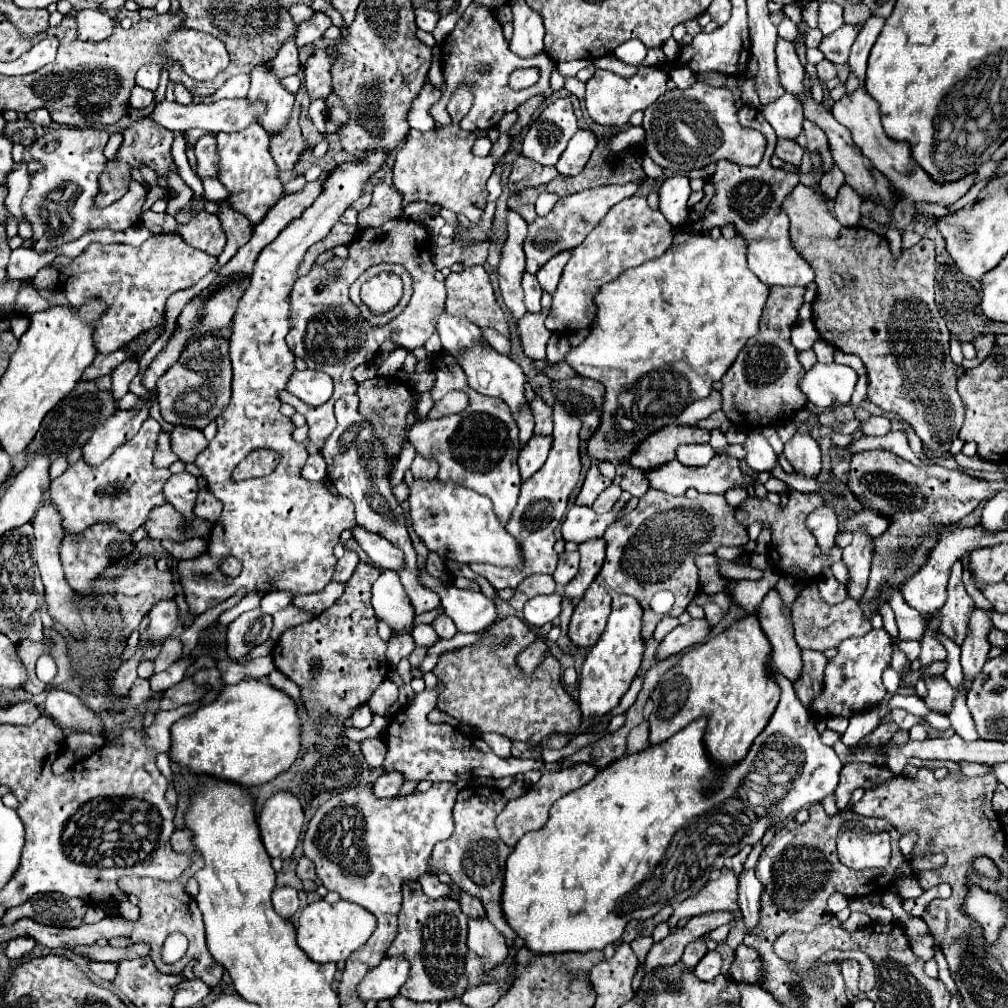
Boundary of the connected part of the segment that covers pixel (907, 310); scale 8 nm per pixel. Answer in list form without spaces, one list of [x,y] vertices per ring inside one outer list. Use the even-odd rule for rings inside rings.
[[[802,183],[786,197],[784,211],[790,217],[790,241],[792,247],[814,269],[814,283],[818,287],[812,303],[812,321],[820,337],[832,347],[858,355],[868,371],[868,399],[884,411],[896,413],[902,421],[912,425],[922,439],[928,459],[938,459],[950,451],[952,441],[964,423],[964,403],[956,391],[954,363],[950,359],[950,333],[946,321],[934,303],[936,254],[930,239],[922,239],[918,245],[906,249],[900,257],[890,253],[884,235],[878,235],[866,227],[844,227],[828,209],[828,197],[806,187]],[[838,273],[844,279],[844,287],[836,287],[832,275]]]

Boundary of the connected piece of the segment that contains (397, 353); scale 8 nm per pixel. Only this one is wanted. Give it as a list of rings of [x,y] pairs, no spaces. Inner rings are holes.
[[[401,347],[393,351],[386,360],[376,363],[377,375],[380,377],[394,376],[402,367],[405,357],[409,352],[409,349]]]

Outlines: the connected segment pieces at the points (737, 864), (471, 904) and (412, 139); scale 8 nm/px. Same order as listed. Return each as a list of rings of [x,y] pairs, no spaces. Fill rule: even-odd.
[[[744,845],[744,849],[742,849],[740,853],[736,853],[736,855],[730,859],[730,867],[732,867],[732,871],[734,871],[736,875],[742,873],[742,865],[744,865],[748,853],[750,853],[750,845]]]
[[[460,891],[460,909],[464,915],[472,917],[472,919],[482,919],[484,917],[484,907],[480,905],[480,901],[472,895],[468,895],[466,891]]]
[[[460,83],[448,103],[448,115],[452,118],[450,125],[440,129],[432,129],[426,133],[420,133],[416,129],[410,129],[406,143],[400,147],[396,155],[394,165],[394,187],[402,193],[402,207],[414,203],[414,201],[426,201],[426,203],[438,203],[446,209],[452,209],[454,213],[464,213],[468,221],[472,223],[468,229],[456,233],[454,239],[460,239],[466,245],[476,245],[482,241],[488,241],[488,233],[484,233],[478,223],[484,213],[484,207],[488,203],[488,191],[486,181],[496,165],[492,157],[479,157],[472,155],[471,134],[461,129],[458,125],[462,117],[470,111],[474,101],[474,95],[466,83]]]

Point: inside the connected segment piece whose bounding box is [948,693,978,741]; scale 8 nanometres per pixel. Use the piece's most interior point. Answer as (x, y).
(959, 716)

